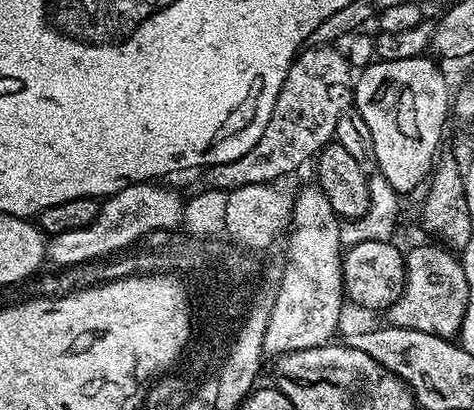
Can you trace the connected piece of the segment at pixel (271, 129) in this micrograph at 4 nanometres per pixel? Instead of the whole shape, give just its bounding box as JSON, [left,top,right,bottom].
[204,45,353,192]

